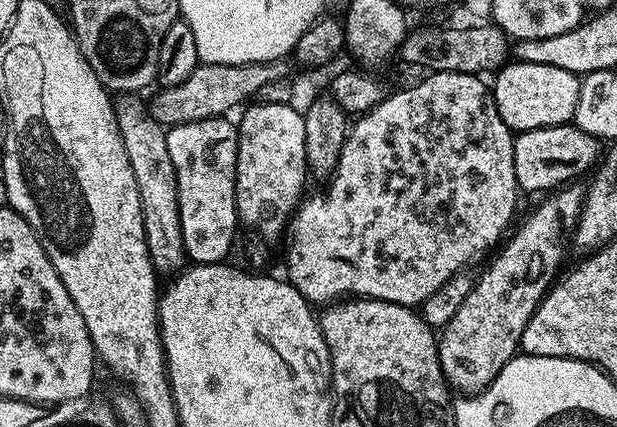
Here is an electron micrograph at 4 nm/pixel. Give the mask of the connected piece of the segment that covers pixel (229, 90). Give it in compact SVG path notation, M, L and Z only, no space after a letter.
M256 62L248 65L226 65L226 64L206 64L198 65L194 72L189 75L183 83L174 86L165 86L161 88L160 93L153 97L148 109L162 125L180 125L181 123L198 122L202 119L225 116L230 113L234 107L243 106L267 83L270 83L278 73L274 70L275 66L271 62Z

